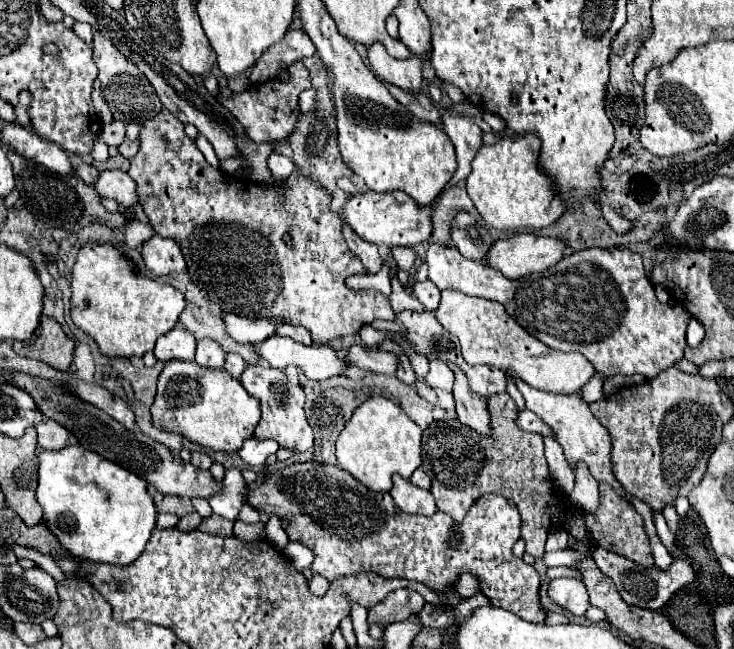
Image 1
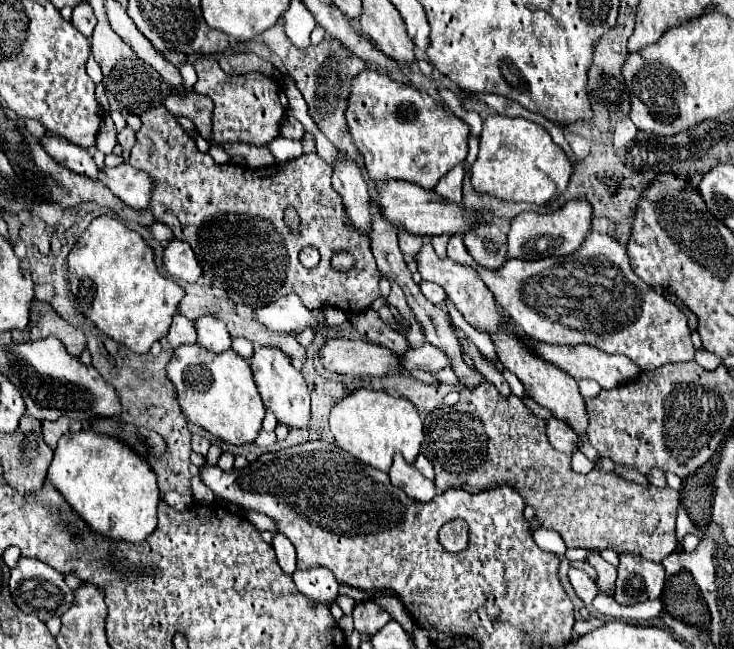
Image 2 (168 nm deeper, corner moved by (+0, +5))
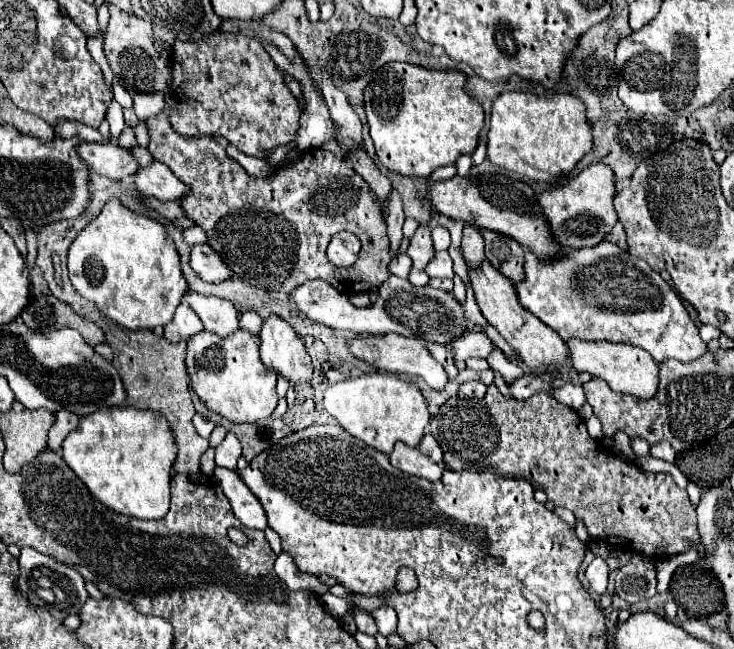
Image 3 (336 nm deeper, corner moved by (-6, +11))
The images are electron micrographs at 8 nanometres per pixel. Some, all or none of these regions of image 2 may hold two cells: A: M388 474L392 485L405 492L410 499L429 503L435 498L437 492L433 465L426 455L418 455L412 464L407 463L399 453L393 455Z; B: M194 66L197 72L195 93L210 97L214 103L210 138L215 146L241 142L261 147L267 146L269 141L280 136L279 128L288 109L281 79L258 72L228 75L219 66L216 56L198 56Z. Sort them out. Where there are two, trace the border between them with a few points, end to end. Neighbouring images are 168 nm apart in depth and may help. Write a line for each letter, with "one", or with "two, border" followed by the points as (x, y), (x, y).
A: two, border (411, 464), (427, 478), (433, 480)
B: one

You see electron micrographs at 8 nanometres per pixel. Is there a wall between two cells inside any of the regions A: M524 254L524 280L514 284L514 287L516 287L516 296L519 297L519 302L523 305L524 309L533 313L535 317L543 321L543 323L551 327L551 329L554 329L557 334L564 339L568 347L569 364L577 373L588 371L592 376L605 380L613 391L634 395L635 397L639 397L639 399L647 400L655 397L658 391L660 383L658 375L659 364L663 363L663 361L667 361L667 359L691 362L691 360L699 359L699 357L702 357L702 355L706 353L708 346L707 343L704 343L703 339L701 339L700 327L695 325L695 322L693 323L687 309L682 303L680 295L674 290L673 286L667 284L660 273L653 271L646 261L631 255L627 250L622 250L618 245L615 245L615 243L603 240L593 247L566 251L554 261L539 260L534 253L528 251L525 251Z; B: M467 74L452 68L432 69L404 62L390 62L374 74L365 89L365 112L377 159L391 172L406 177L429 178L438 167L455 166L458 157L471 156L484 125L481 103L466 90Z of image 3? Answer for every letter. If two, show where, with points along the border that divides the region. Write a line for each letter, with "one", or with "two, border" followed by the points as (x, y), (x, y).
A: two, border (565, 341), (575, 337), (635, 344), (646, 350), (658, 364)
B: one

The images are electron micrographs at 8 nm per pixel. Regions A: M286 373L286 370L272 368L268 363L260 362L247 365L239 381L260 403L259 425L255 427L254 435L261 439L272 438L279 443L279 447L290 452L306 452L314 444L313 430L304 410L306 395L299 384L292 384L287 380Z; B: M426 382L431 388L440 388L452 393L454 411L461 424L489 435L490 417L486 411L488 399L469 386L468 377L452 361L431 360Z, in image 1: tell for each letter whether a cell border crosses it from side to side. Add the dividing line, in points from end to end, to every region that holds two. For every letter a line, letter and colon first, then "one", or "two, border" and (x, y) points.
A: one
B: two, border (446, 362), (453, 375), (452, 392)

